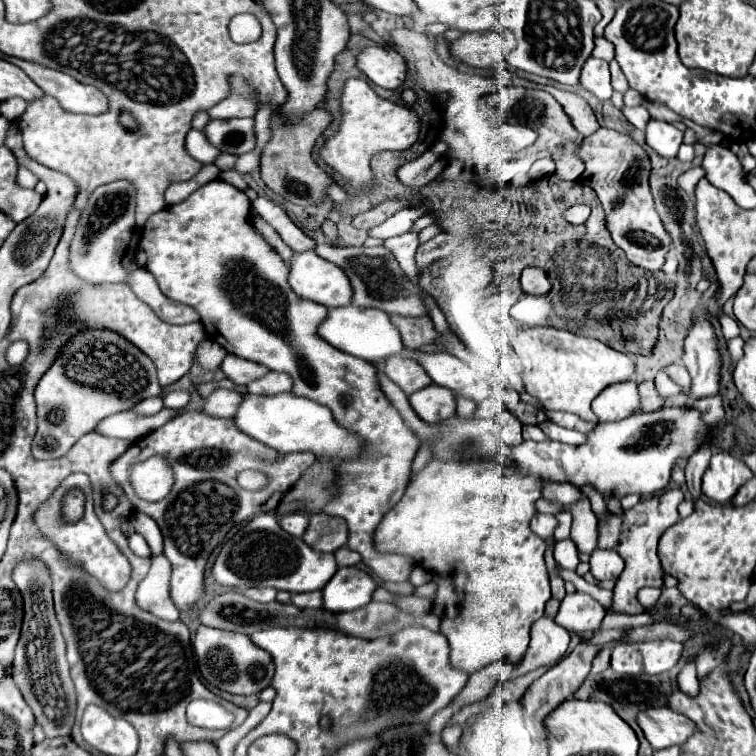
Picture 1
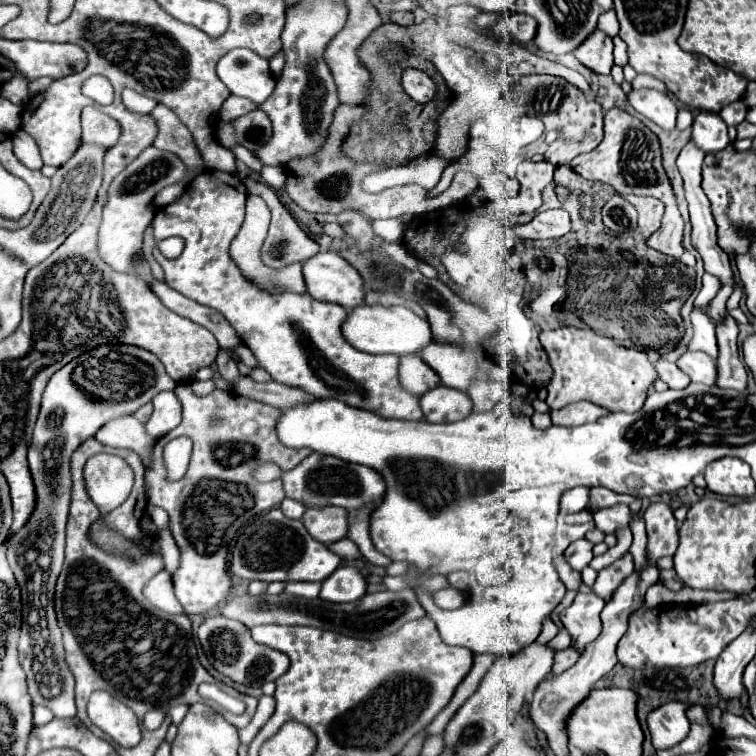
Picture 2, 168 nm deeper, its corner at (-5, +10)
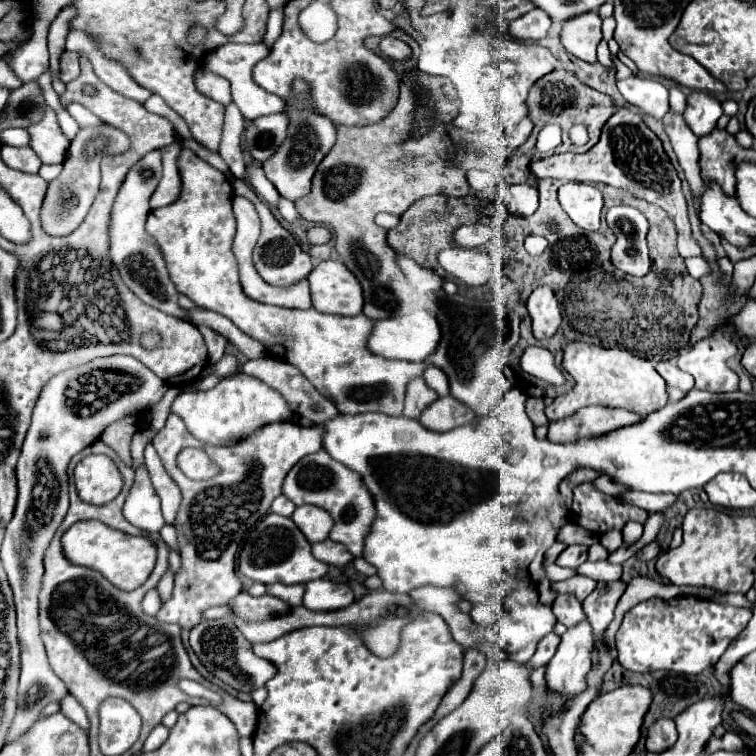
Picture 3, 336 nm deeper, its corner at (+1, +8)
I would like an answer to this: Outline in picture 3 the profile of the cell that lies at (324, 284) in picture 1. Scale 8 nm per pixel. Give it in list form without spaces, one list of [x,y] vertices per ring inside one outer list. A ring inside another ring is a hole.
[[[340,260],[320,262],[308,274],[308,282],[316,310],[340,316],[356,316],[362,312],[362,288]]]

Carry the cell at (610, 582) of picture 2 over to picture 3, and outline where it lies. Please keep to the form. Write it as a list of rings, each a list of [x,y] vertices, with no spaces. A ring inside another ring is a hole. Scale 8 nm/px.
[[[622,580],[598,582],[594,592],[582,602],[584,614],[588,616],[588,622],[592,624],[596,636],[600,636],[612,622],[616,602],[624,594],[624,590],[626,590],[626,582],[622,582]]]

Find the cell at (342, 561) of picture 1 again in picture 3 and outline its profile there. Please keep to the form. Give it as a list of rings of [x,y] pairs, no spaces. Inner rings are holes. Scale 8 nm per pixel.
[[[326,538],[326,540],[318,542],[318,544],[314,544],[314,546],[312,546],[312,554],[314,554],[318,560],[322,560],[322,562],[334,564],[334,566],[340,566],[340,568],[354,560],[354,556],[352,556],[340,542],[334,542],[334,540],[330,540],[330,538]]]

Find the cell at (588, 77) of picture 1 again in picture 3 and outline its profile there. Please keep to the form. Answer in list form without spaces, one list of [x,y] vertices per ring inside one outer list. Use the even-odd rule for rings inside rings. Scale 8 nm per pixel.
[[[586,12],[582,16],[576,16],[574,20],[568,20],[568,24],[564,24],[560,32],[562,46],[584,62],[598,62],[596,48],[602,40],[600,26],[602,20],[596,12]]]

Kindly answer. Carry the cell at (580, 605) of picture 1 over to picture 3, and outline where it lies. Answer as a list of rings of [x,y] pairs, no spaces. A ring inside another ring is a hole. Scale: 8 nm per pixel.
[[[588,620],[568,628],[562,636],[558,652],[548,662],[546,686],[562,692],[566,698],[586,690],[586,672],[592,668],[592,650],[596,638]]]

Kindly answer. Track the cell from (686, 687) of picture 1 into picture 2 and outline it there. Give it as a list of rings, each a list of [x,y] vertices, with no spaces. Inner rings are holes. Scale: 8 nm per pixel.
[[[668,702],[648,714],[648,730],[652,736],[652,746],[656,750],[670,748],[682,742],[690,732],[690,722],[684,716],[688,704]]]

